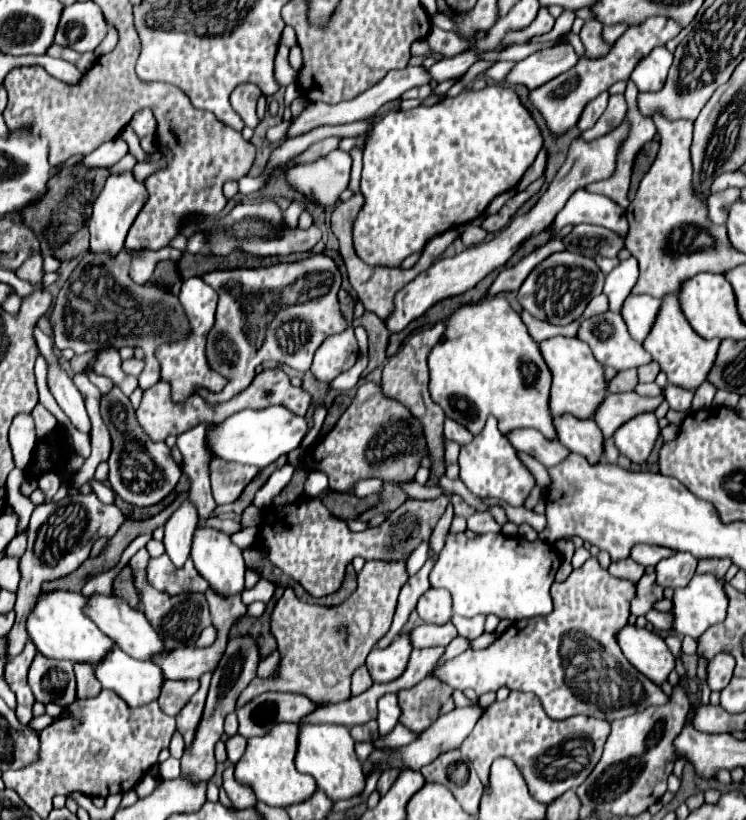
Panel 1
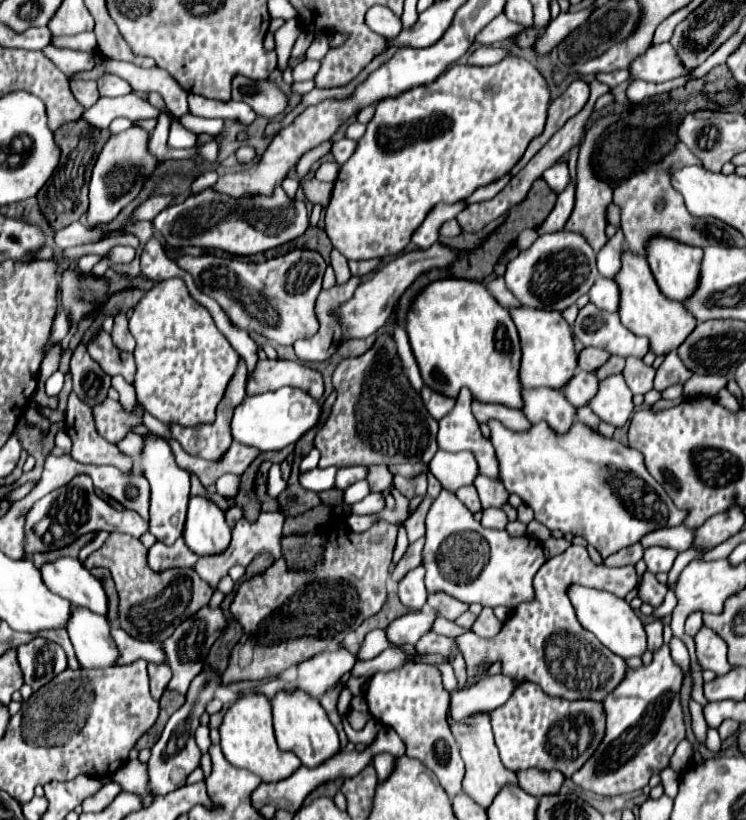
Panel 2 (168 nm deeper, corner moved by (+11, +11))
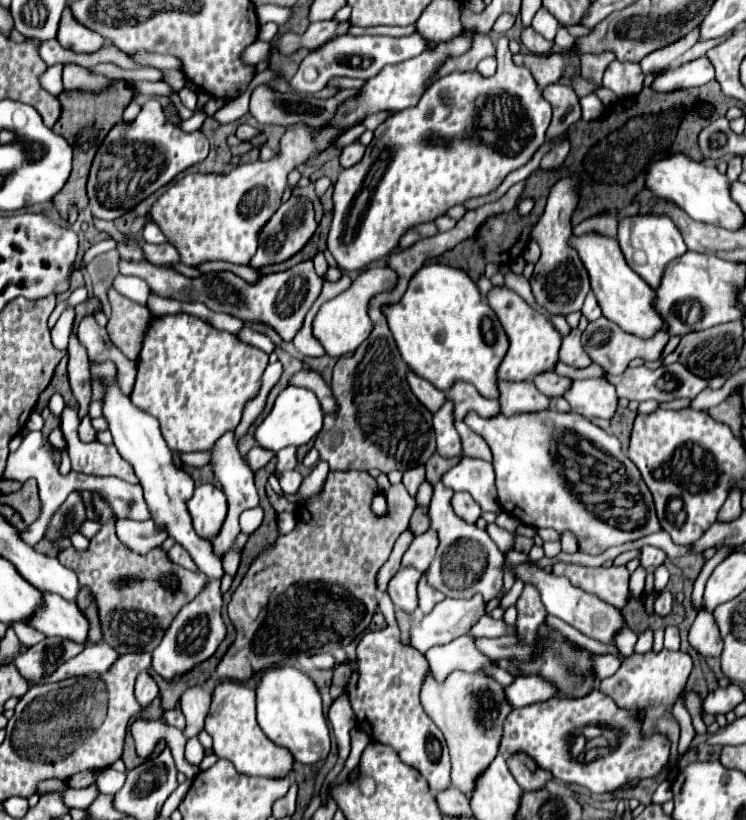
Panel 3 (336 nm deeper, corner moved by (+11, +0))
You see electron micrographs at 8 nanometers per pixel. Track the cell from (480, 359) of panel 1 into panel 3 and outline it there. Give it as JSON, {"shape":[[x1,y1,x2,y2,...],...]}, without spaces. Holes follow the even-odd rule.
{"shape":[[429,264,423,266,409,282,407,292,403,298,383,308,389,328,395,336,397,348,407,362,407,366,423,380,431,382,435,388,449,392,455,382,469,382,477,388,477,392,483,398,499,398,499,386,497,386,497,370,509,350,509,338,497,318,497,314,491,310,487,300,479,294,477,284,463,272,451,266,443,264]]}

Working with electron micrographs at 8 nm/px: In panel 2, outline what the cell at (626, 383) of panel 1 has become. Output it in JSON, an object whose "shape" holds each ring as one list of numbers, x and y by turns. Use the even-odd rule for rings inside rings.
{"shape":[[585,347,579,351,577,357,577,369,579,371,589,371,593,373,597,367,601,367,605,361,609,359,609,353,603,349,595,349,595,347]]}

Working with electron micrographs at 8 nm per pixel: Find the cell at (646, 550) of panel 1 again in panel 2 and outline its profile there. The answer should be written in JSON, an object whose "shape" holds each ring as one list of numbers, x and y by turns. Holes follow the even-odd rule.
{"shape":[[667,527,659,531,651,531,641,539,643,547,651,545,661,545,661,547,671,547,675,551,687,551,693,545,693,531,687,527]]}

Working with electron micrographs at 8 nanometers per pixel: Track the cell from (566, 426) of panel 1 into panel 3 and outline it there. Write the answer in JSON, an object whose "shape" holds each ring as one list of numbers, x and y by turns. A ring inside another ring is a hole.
{"shape":[[501,382,501,408,505,416,533,414,539,410,551,410,549,398,541,394,533,382]]}

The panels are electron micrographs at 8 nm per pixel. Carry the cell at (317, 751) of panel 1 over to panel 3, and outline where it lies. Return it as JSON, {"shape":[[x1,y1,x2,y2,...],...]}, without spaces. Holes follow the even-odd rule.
{"shape":[[271,668,261,674,257,686,257,722,271,742,287,748,301,764,323,762,331,750,321,696,313,680,297,668]]}

